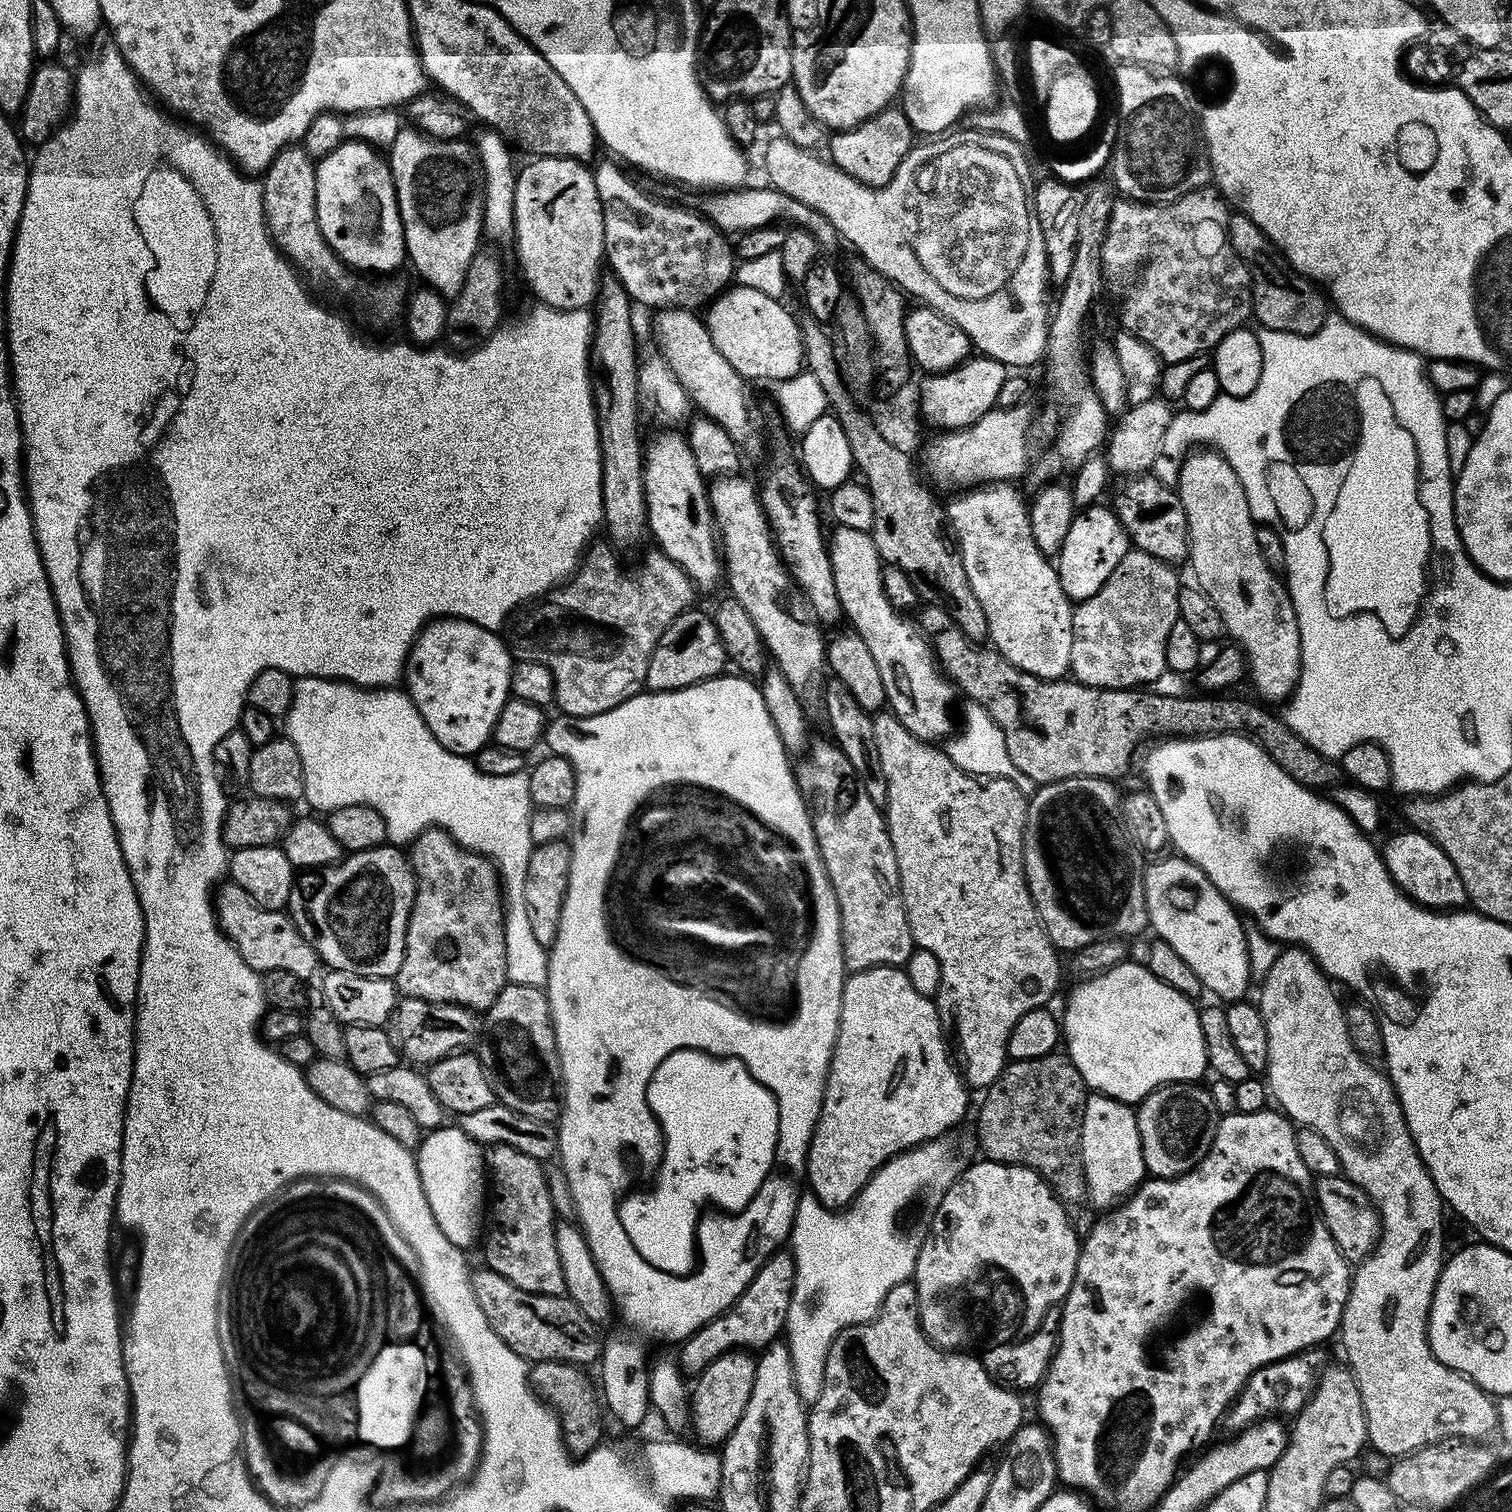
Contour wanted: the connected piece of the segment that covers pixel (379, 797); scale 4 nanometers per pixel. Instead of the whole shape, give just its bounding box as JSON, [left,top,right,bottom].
[286,676,534,882]

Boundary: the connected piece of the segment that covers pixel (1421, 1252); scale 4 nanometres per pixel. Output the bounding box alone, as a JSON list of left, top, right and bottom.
[1258,947,1498,1458]

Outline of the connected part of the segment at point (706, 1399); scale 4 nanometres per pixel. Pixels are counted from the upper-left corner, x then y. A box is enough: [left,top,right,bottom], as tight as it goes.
[690,1350,756,1445]

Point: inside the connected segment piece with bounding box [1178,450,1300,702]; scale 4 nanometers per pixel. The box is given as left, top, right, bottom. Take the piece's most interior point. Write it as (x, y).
(1258, 612)

